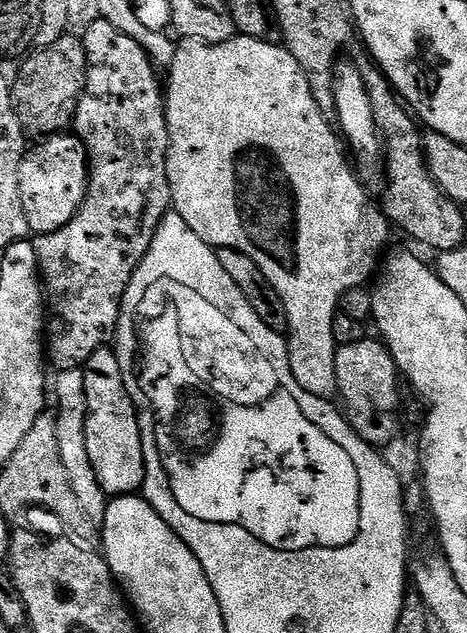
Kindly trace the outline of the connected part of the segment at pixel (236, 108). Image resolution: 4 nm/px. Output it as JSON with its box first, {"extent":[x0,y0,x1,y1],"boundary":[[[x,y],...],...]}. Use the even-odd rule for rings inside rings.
{"extent":[165,36,392,395],"boundary":[[[194,36],[184,38],[175,47],[175,55],[169,67],[171,75],[165,78],[165,109],[167,111],[167,131],[169,132],[169,148],[167,149],[167,175],[171,189],[171,204],[174,213],[179,214],[189,224],[201,240],[205,240],[212,248],[236,250],[253,260],[261,272],[265,272],[265,280],[281,296],[287,313],[287,348],[289,362],[295,362],[295,375],[299,382],[307,386],[307,390],[315,395],[339,393],[337,384],[337,368],[335,367],[335,314],[340,309],[340,298],[350,289],[362,287],[371,273],[376,273],[385,251],[388,249],[387,237],[392,227],[386,213],[378,205],[371,203],[365,187],[359,183],[357,175],[351,171],[352,163],[345,153],[344,143],[337,133],[336,127],[327,123],[328,115],[317,104],[313,92],[309,88],[309,80],[297,64],[297,60],[287,51],[286,45],[274,42],[262,42],[256,38],[236,36],[228,42],[205,42]]]}

